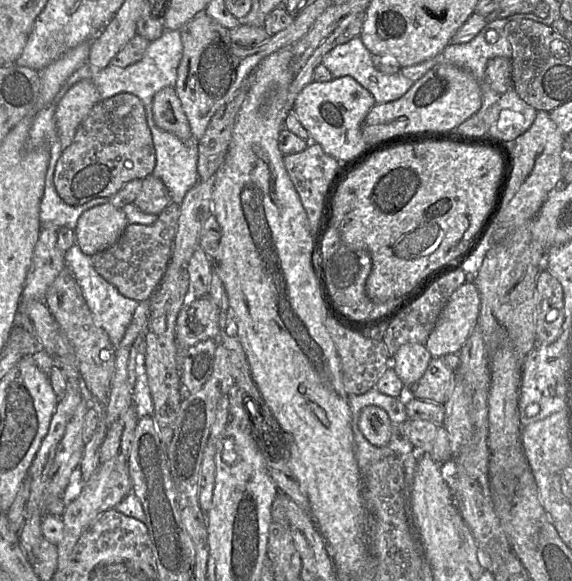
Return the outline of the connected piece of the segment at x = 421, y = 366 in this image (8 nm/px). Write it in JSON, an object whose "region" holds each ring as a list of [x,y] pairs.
{"region":[[[419,343],[402,345],[393,357],[394,371],[406,388],[423,376],[432,358],[425,345]]]}

